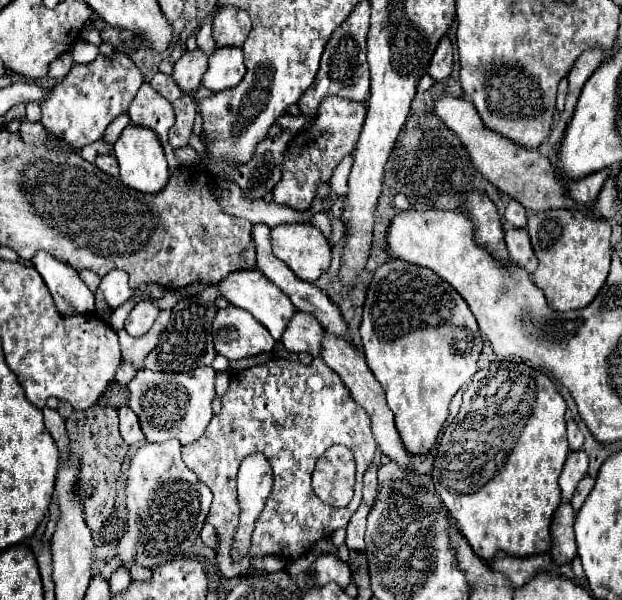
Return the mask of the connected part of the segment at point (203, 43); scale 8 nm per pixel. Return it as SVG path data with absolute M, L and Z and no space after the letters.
M206 17L204 23L202 23L202 27L198 29L198 33L196 33L196 45L202 51L210 49L210 53L216 49L214 41L212 41L212 19L210 17Z

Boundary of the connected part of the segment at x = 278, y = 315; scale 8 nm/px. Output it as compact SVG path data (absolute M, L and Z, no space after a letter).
M246 269L244 271L232 271L222 281L218 281L214 287L218 289L220 297L224 297L228 303L232 303L232 305L236 305L240 309L250 311L270 331L270 335L276 341L282 337L282 329L284 329L286 321L296 311L292 301L288 299L288 295L282 289L278 289L272 281L268 281L260 271L252 271L252 269L248 269L248 271Z

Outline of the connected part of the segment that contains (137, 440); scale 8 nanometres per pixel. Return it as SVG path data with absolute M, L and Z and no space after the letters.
M126 405L120 407L118 413L120 413L120 435L122 435L122 439L124 439L128 445L132 445L132 447L140 445L140 443L144 441L144 433L142 433L142 429L140 429L138 417L136 417L136 415L132 413L132 409L126 407Z

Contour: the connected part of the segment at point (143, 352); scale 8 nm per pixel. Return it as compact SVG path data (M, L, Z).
M160 311L156 323L142 337L132 337L124 329L118 331L119 345L122 347L122 359L128 363L134 363L136 367L142 367L146 355L158 345L164 329L168 325L168 319L170 319L170 311Z

